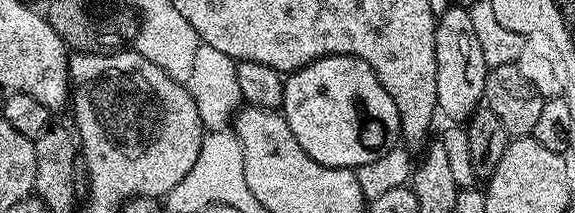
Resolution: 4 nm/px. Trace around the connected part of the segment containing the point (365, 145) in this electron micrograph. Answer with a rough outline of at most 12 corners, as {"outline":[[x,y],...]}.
{"outline":[[356,56],[283,81],[301,150],[352,170],[401,140],[393,98]]}

